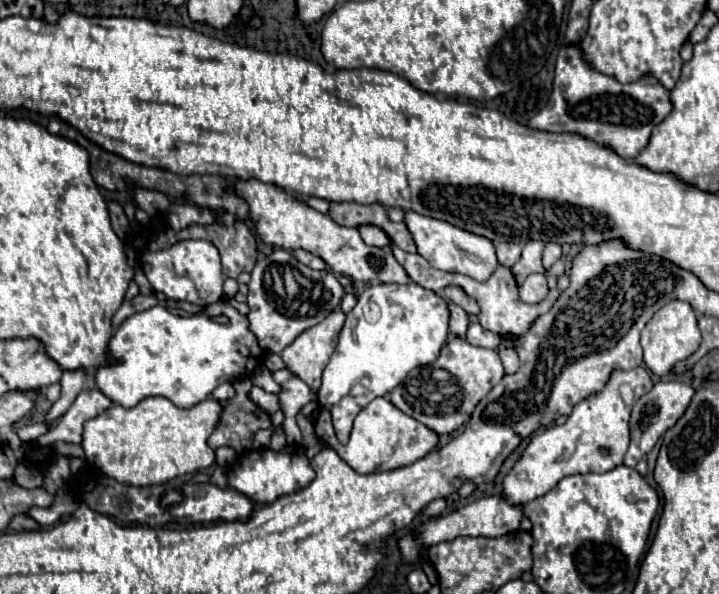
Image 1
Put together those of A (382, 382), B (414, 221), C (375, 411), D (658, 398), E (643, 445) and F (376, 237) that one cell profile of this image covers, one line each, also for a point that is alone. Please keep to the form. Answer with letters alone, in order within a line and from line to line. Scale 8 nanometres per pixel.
A
B
C
D E
F

